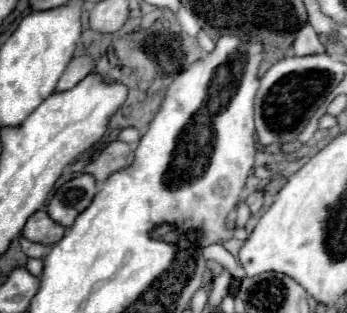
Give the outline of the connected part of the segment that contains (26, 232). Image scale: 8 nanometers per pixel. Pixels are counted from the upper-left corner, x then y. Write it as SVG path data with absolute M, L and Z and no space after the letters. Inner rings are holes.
M38 210L26 220L26 224L22 228L22 236L32 240L32 242L40 242L40 244L50 244L52 246L64 236L64 228L60 224L56 224L46 214L46 210Z

